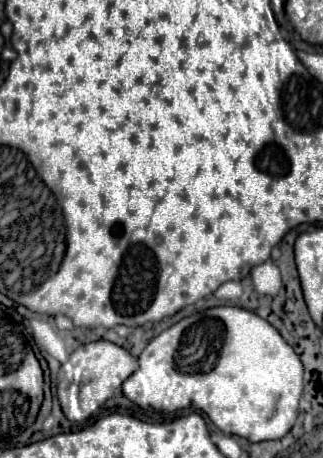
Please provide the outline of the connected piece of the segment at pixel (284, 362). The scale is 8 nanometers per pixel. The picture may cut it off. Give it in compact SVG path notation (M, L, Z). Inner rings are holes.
M217 306L217 308L209 308L205 312L187 316L181 322L173 324L171 328L163 330L159 336L155 336L145 346L145 350L139 354L139 368L137 368L137 372L133 372L123 382L123 394L133 404L137 404L139 408L153 408L157 412L175 412L175 410L183 410L183 408L203 410L221 432L225 432L225 434L237 434L241 438L247 438L249 442L279 440L279 438L283 438L293 428L295 418L297 418L297 404L299 404L301 394L303 394L303 364L301 364L299 356L295 354L295 350L281 338L281 334L277 332L277 328L273 328L267 320L259 318L255 312L249 312L249 310L243 310L243 308L237 308L237 306Z

